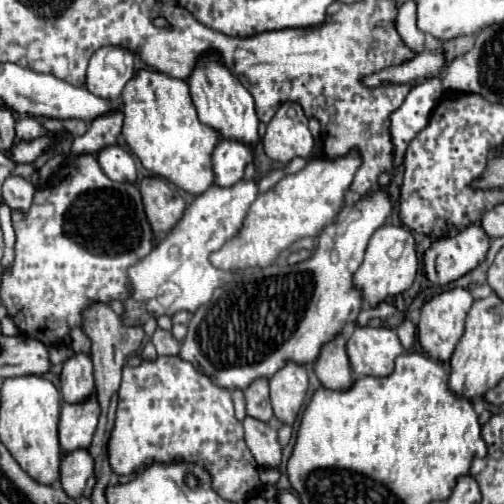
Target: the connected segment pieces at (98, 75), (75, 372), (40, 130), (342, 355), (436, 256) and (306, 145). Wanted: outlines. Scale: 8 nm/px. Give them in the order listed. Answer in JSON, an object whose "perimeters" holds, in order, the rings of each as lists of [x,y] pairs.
{"perimeters":[[[[104,46],[94,52],[88,64],[86,88],[96,96],[118,100],[128,80],[136,74],[134,56],[116,46]]],[[[78,352],[64,362],[60,374],[60,392],[66,402],[82,402],[94,390],[94,366],[90,354]]],[[[22,118],[16,122],[16,136],[20,140],[34,140],[42,134],[46,134],[46,130],[40,124],[40,120],[36,120],[36,118]]],[[[336,336],[332,342],[324,344],[314,364],[314,370],[324,388],[346,390],[350,388],[350,384],[354,384],[354,374],[352,374],[350,360],[346,354],[344,336]]],[[[470,224],[464,230],[456,232],[456,236],[446,236],[436,240],[426,252],[424,252],[424,274],[426,278],[436,284],[436,286],[444,286],[450,284],[454,280],[458,280],[462,274],[470,272],[472,268],[476,268],[488,252],[490,246],[490,238],[486,236],[486,232],[482,230],[480,224]]],[[[284,102],[266,126],[262,138],[264,152],[276,162],[290,162],[294,156],[310,158],[314,138],[308,130],[308,118],[294,102]]]]}

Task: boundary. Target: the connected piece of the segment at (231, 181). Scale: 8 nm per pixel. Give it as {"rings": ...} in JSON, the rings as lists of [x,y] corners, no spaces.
{"rings":[[[222,138],[212,154],[214,164],[214,184],[218,186],[234,186],[242,180],[246,164],[250,164],[254,158],[254,152],[248,144],[238,140],[226,140]]]}

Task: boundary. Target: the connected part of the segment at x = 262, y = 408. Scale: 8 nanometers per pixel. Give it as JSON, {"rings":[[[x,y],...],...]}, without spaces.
{"rings":[[[260,378],[254,380],[246,390],[246,414],[254,416],[256,420],[270,422],[272,418],[272,408],[270,408],[270,398],[268,398],[268,380]]]}

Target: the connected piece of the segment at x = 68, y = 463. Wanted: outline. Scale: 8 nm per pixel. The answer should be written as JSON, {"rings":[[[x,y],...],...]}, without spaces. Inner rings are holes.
{"rings":[[[78,448],[66,452],[60,464],[60,482],[64,492],[70,498],[80,498],[86,486],[86,480],[94,472],[94,458],[90,456],[88,448]]]}

